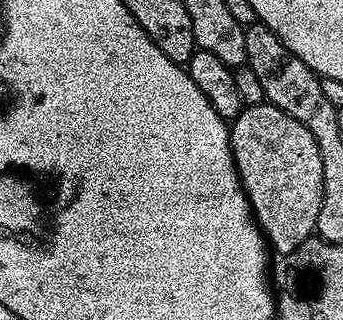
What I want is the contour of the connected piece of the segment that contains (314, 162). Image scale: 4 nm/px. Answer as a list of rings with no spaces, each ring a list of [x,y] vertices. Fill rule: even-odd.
[[[269,103],[248,105],[230,125],[230,146],[238,177],[250,201],[250,210],[254,212],[254,220],[258,222],[267,246],[279,255],[296,251],[300,243],[315,236],[324,195],[324,162],[320,160],[320,147],[316,147],[312,131],[308,131],[304,123],[292,119],[292,115],[280,111],[280,107]]]

